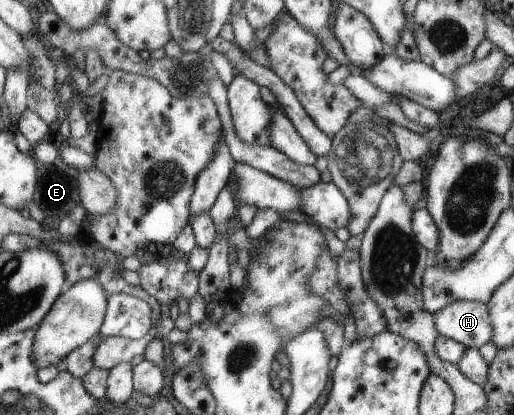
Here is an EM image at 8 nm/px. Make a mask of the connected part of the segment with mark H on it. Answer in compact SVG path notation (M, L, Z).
M455 301L434 315L439 335L453 339L466 348L478 348L492 337L490 312L482 302Z

